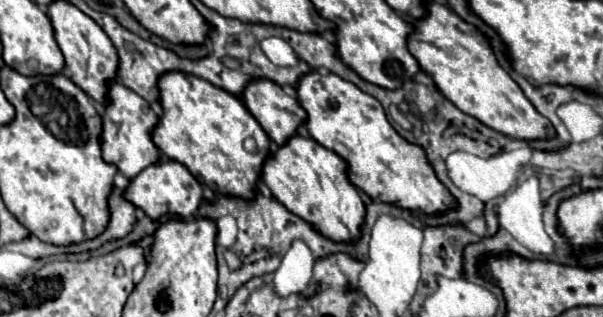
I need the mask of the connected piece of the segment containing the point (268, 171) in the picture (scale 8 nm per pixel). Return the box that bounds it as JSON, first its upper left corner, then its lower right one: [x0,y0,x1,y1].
[260,135,364,241]

